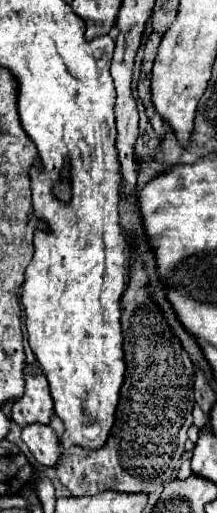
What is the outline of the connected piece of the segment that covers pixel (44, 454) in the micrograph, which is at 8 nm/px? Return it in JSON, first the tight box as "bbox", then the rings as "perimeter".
{"bbox":[21,423,59,465],"perimeter":[[[33,423],[21,428],[21,439],[31,449],[35,459],[43,465],[57,465],[59,463],[59,439],[49,425]]]}

